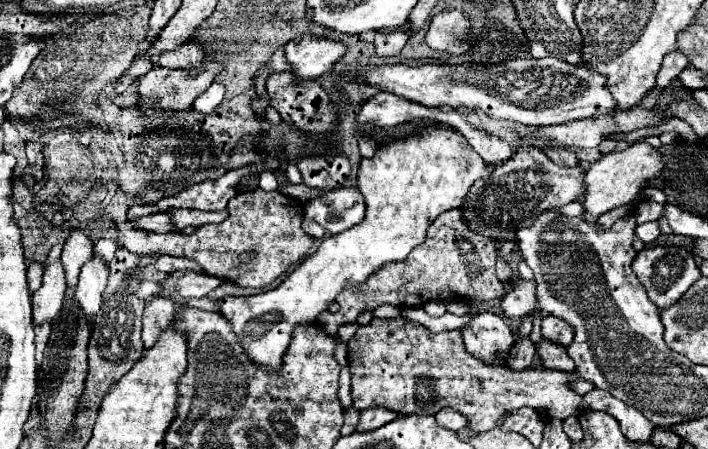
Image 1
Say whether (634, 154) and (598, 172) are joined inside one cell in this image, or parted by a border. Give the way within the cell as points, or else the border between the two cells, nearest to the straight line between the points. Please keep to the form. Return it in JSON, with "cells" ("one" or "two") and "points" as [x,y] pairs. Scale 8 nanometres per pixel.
{"cells":"one","points":[[604,176]]}

